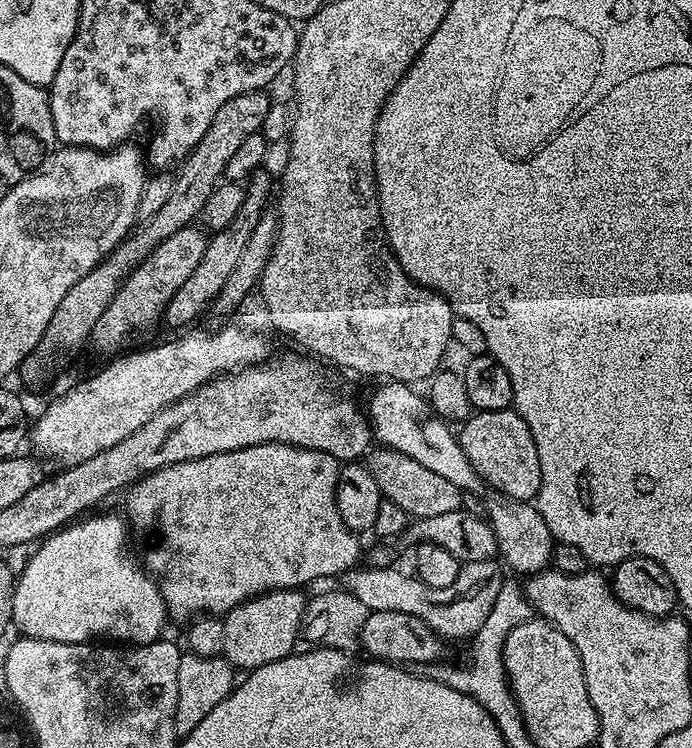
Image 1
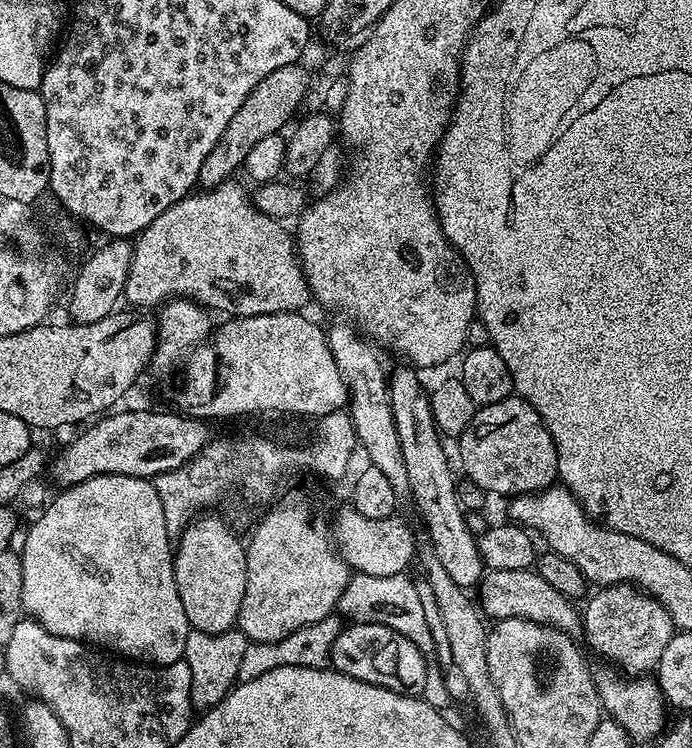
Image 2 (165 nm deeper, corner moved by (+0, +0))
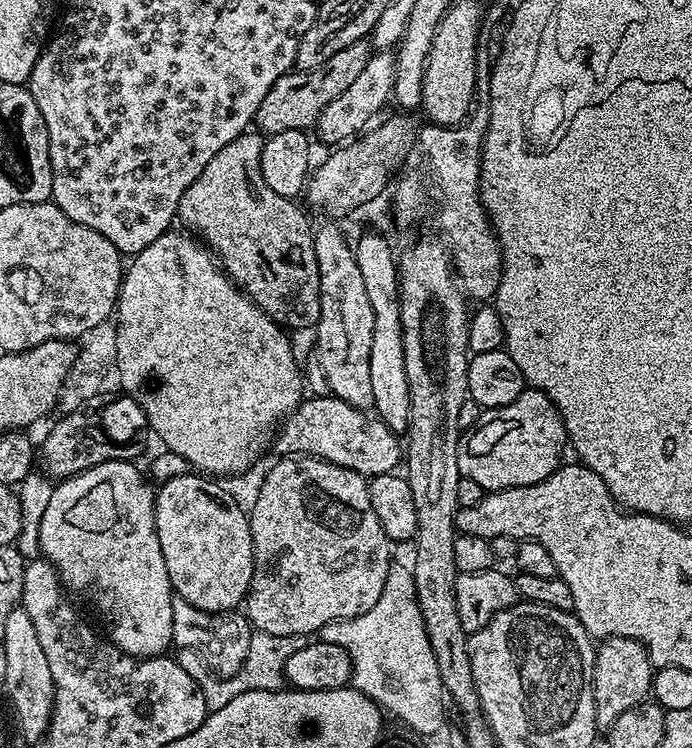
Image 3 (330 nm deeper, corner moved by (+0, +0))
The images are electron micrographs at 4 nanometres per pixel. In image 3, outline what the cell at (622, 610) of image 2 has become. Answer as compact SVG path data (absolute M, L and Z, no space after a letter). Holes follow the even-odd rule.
M621 636L607 637L601 641L596 648L592 675L597 729L611 728L619 715L643 703L651 693L653 675L654 665L644 644L638 643L636 639L624 639Z

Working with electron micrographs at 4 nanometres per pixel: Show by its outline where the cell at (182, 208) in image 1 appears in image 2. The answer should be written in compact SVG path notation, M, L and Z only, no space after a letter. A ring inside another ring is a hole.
M297 62L290 66L278 66L278 70L266 74L250 94L246 94L246 102L238 106L238 111L234 113L234 118L226 125L226 130L222 130L222 138L218 138L218 143L210 154L206 154L206 162L202 162L200 179L198 181L201 189L217 188L225 181L233 179L244 167L246 154L250 154L250 149L262 138L270 138L285 130L284 123L295 114L301 111L304 99L310 87L309 69L303 63Z

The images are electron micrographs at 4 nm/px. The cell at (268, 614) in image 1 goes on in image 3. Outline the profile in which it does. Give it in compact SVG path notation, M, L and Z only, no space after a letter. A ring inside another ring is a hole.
M286 456L277 461L277 464L265 474L264 481L261 482L260 489L256 492L256 501L253 502L252 508L250 507L248 525L252 535L254 566L252 567L252 581L246 597L246 615L249 624L257 632L308 638L330 622L349 620L358 614L366 614L366 610L370 610L370 606L374 606L374 602L382 598L382 586L386 586L386 574L394 563L394 557L388 549L390 547L388 535L378 522L378 514L374 514L374 506L370 506L368 480L365 476L329 461L319 460L316 456Z

